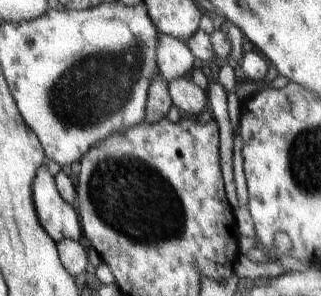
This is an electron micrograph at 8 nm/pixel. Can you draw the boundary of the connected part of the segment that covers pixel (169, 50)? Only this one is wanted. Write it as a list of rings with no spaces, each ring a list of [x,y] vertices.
[[[159,34],[156,45],[157,67],[168,83],[175,78],[189,76],[193,71],[194,57],[185,41]]]

